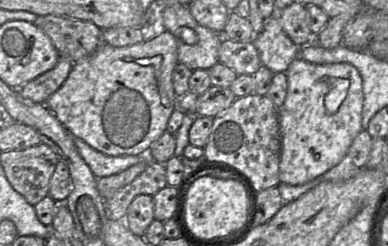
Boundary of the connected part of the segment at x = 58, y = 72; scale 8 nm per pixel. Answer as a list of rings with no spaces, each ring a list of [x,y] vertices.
[[[60,57],[56,66],[19,88],[20,95],[35,103],[44,104],[67,79],[73,62]]]

